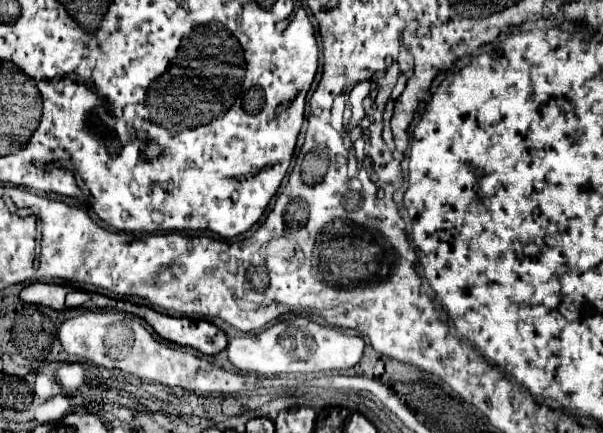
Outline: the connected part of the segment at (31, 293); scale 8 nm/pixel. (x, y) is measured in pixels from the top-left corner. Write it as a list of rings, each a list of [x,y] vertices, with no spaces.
[[[28,284],[26,288],[22,288],[20,298],[24,302],[32,302],[32,304],[44,304],[52,310],[64,310],[64,298],[70,292],[70,286],[62,286],[62,284]]]

